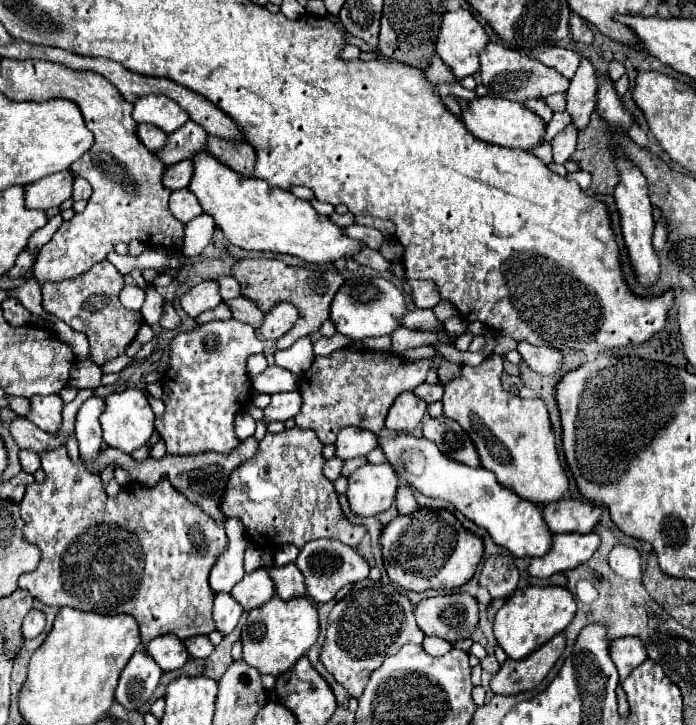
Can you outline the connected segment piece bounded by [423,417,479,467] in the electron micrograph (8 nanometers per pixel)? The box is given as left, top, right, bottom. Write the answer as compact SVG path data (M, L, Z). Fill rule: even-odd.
M431 417L423 423L423 437L433 441L447 457L459 463L465 463L469 467L479 465L479 455L469 435L455 421L447 417Z

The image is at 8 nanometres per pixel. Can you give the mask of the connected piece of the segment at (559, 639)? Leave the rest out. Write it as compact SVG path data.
M559 633L523 661L507 659L505 665L499 669L499 673L491 679L493 693L515 695L537 687L553 669L563 649L565 649L565 635Z

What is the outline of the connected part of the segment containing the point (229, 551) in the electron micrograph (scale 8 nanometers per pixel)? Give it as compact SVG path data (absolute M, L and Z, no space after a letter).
M231 517L225 521L225 531L229 545L217 559L209 575L209 585L215 593L229 593L231 587L245 575L243 571L243 551L247 547L247 535L239 519Z

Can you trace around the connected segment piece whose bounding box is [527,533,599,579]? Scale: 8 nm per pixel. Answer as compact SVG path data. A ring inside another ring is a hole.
M565 533L551 537L551 549L543 557L533 557L527 573L531 577L551 577L555 573L563 573L575 569L577 565L591 559L591 555L599 547L597 533Z

